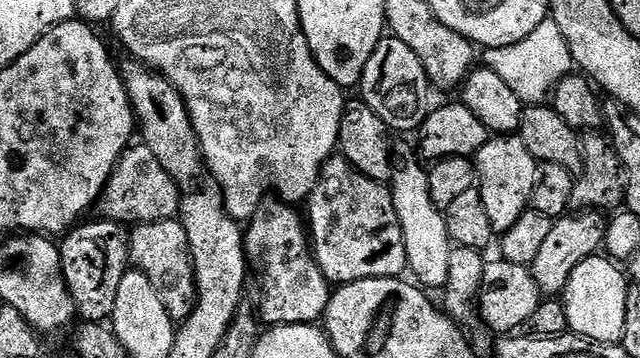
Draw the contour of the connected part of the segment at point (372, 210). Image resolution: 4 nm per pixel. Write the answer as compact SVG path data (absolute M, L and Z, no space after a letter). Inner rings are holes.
M333 156L320 169L320 180L306 199L306 229L310 235L312 256L329 283L343 284L371 278L398 278L408 270L406 244L402 240L402 224L394 212L391 189L383 182L370 180L354 168L343 156Z

